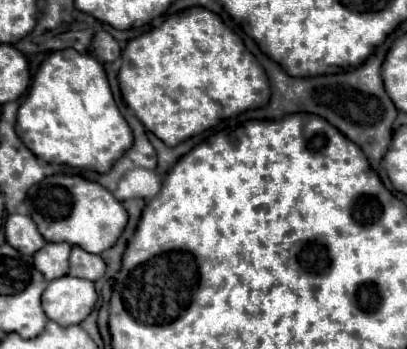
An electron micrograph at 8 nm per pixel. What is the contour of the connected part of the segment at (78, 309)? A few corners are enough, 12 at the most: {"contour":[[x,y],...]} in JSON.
{"contour":[[70,275],[50,281],[44,313],[62,327],[82,323],[98,295]]}

